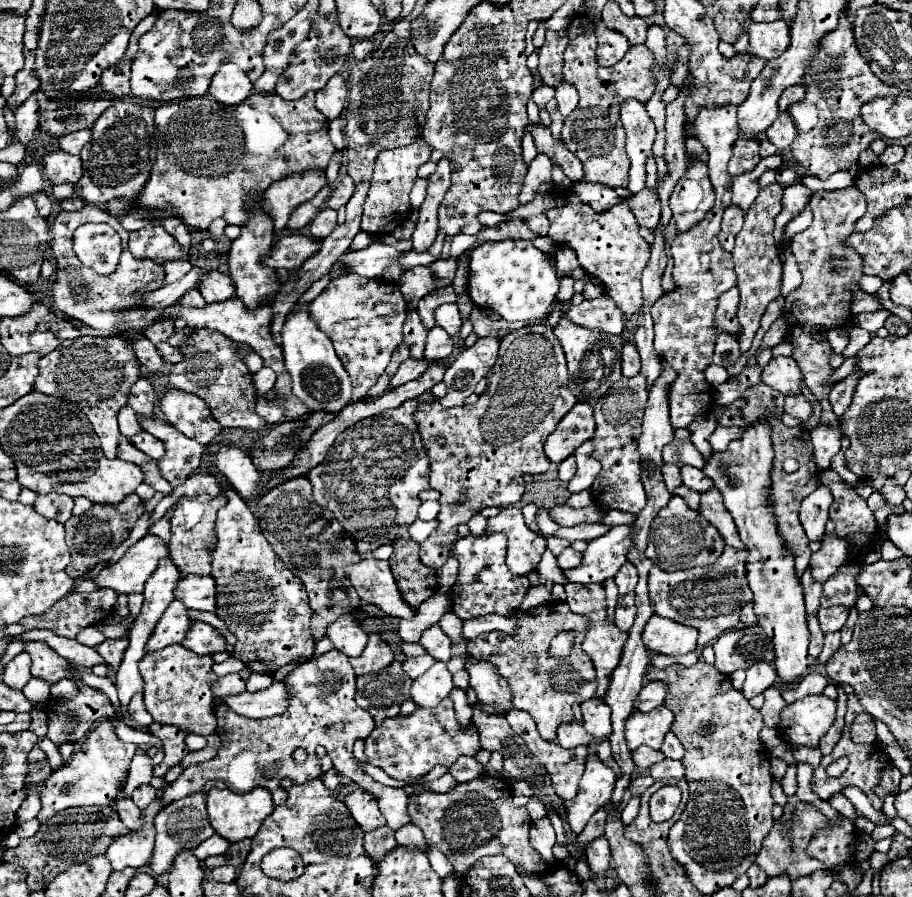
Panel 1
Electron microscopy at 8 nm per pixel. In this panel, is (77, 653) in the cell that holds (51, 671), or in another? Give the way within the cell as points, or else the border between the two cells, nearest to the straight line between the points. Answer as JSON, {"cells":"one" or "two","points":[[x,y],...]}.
{"cells":"two","points":[[25,643],[44,642],[48,647],[51,647],[51,650],[56,651],[60,657],[66,659],[70,665]]}

